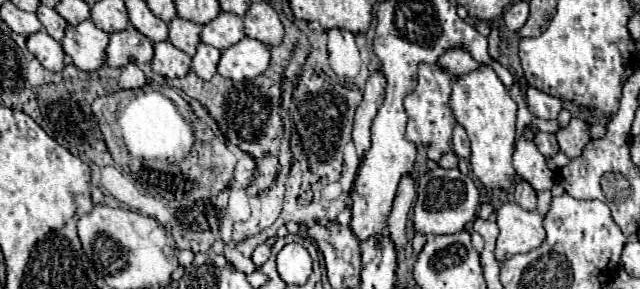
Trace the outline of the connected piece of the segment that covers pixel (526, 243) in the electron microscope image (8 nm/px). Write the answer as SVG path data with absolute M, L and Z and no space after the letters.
M504 202L496 214L500 234L494 254L498 262L506 262L514 254L530 252L542 244L544 226L538 212L528 212L516 202Z

